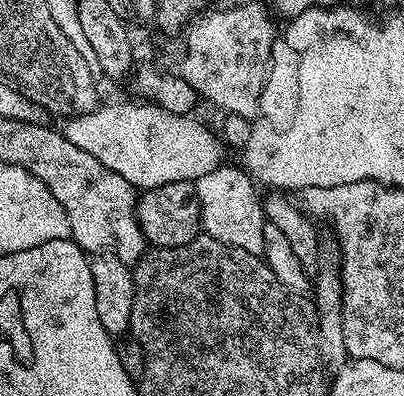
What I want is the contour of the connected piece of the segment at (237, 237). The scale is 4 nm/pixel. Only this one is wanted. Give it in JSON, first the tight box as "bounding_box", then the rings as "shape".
{"bounding_box":[194,165,265,256],"shape":[[[220,165],[194,181],[201,205],[202,230],[209,237],[237,249],[245,249],[257,256],[263,254],[265,216],[260,196],[255,196],[256,184],[242,166]]]}

